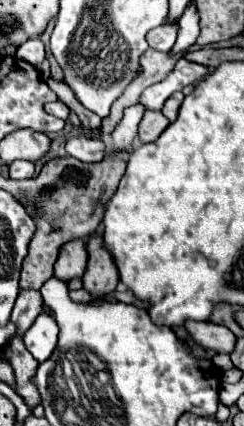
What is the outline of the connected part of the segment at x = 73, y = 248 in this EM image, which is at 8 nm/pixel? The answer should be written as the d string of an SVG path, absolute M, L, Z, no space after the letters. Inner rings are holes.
M71 240L61 246L59 258L55 262L55 278L73 280L75 276L83 276L87 268L87 250L83 240Z

